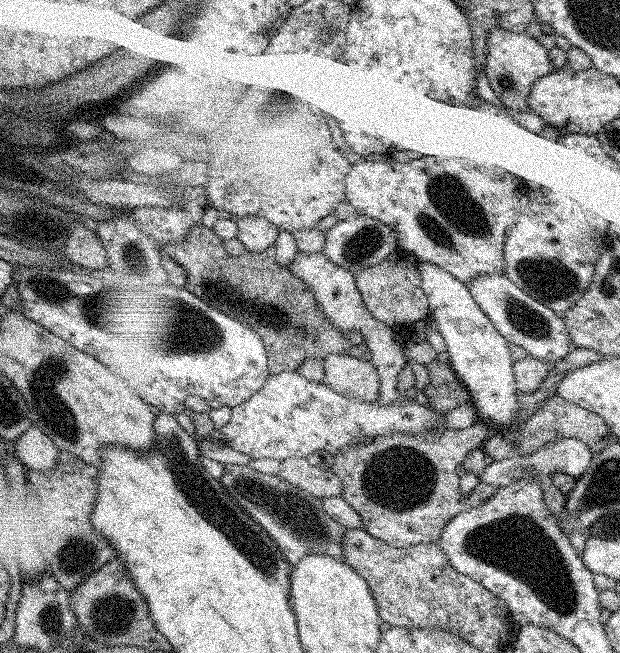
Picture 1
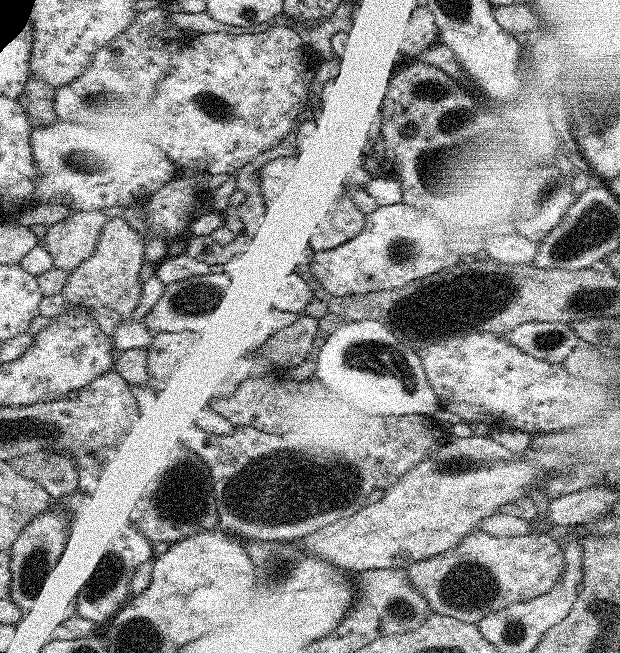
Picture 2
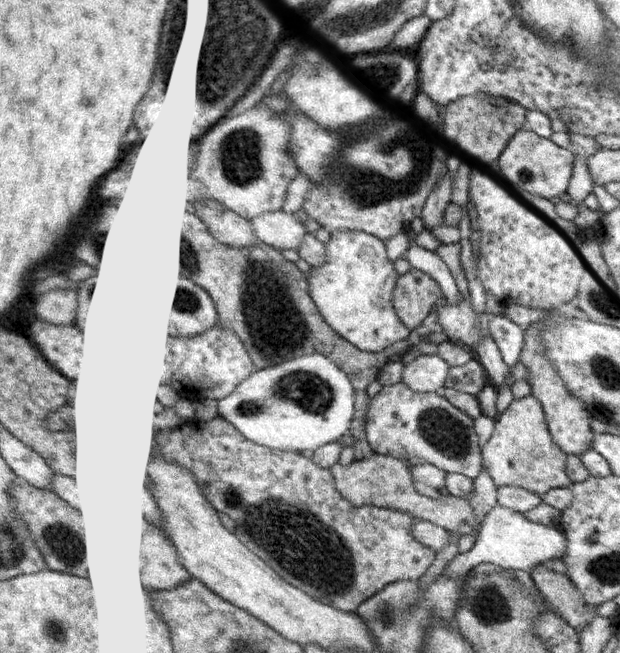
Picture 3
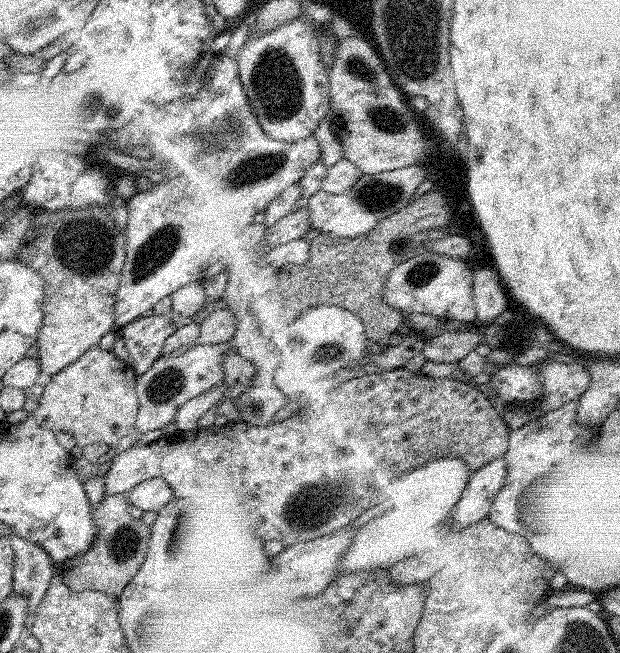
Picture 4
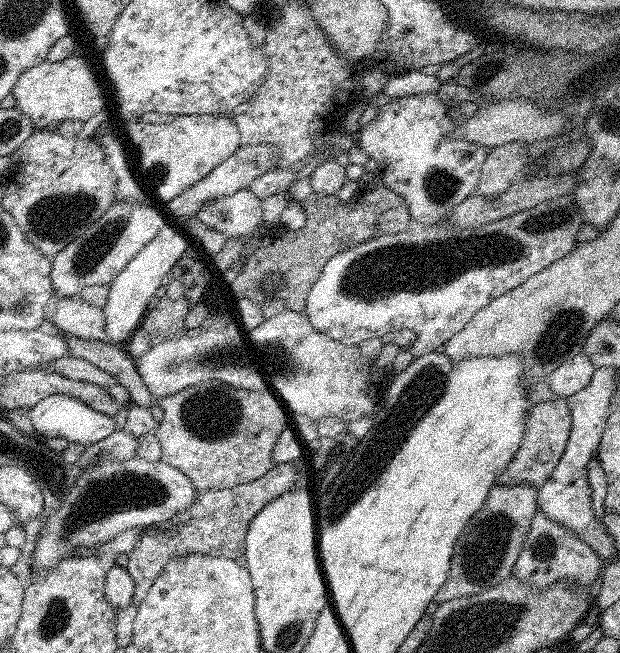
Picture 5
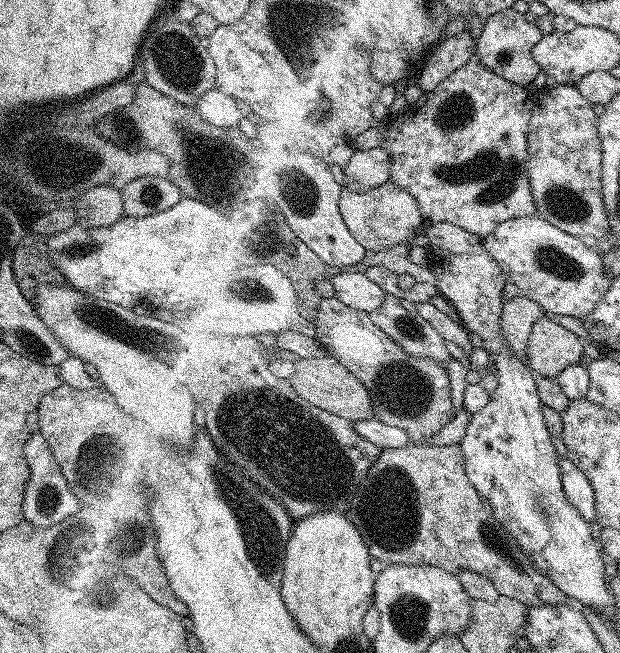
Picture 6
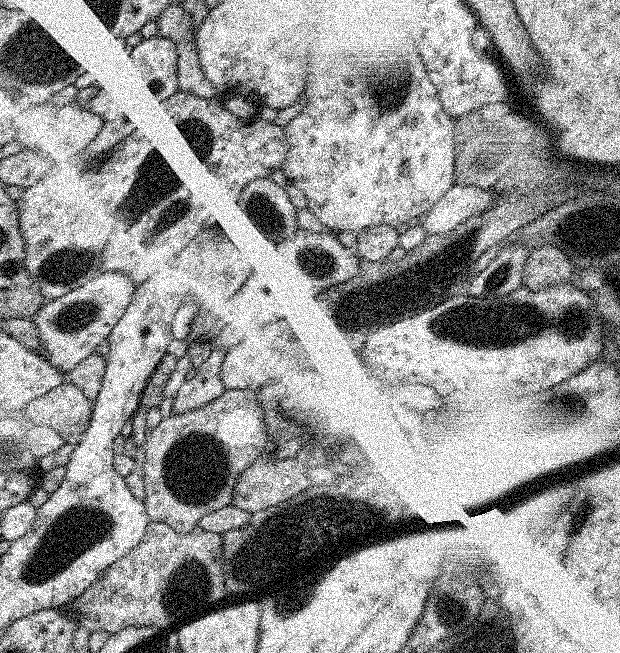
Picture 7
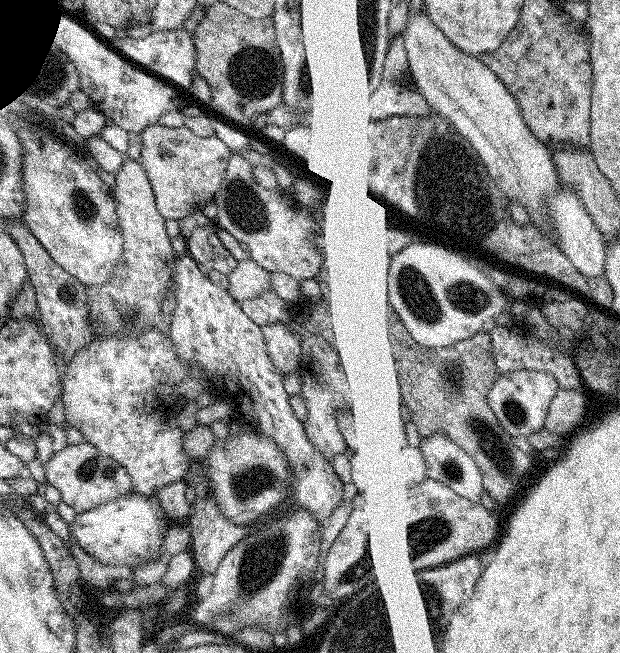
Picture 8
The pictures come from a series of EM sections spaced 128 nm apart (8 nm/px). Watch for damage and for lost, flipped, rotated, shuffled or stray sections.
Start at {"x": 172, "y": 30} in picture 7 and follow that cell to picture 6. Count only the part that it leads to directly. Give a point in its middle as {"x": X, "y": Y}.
{"x": 450, "y": 55}

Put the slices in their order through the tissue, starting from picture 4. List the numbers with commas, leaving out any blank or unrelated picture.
4, 8, 3, 2, 6, 7, 1, 5

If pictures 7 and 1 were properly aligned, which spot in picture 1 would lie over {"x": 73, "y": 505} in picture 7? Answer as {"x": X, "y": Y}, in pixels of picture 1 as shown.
{"x": 532, "y": 525}

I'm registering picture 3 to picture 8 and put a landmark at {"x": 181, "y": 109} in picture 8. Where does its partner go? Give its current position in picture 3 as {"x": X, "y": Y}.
{"x": 549, "y": 513}

